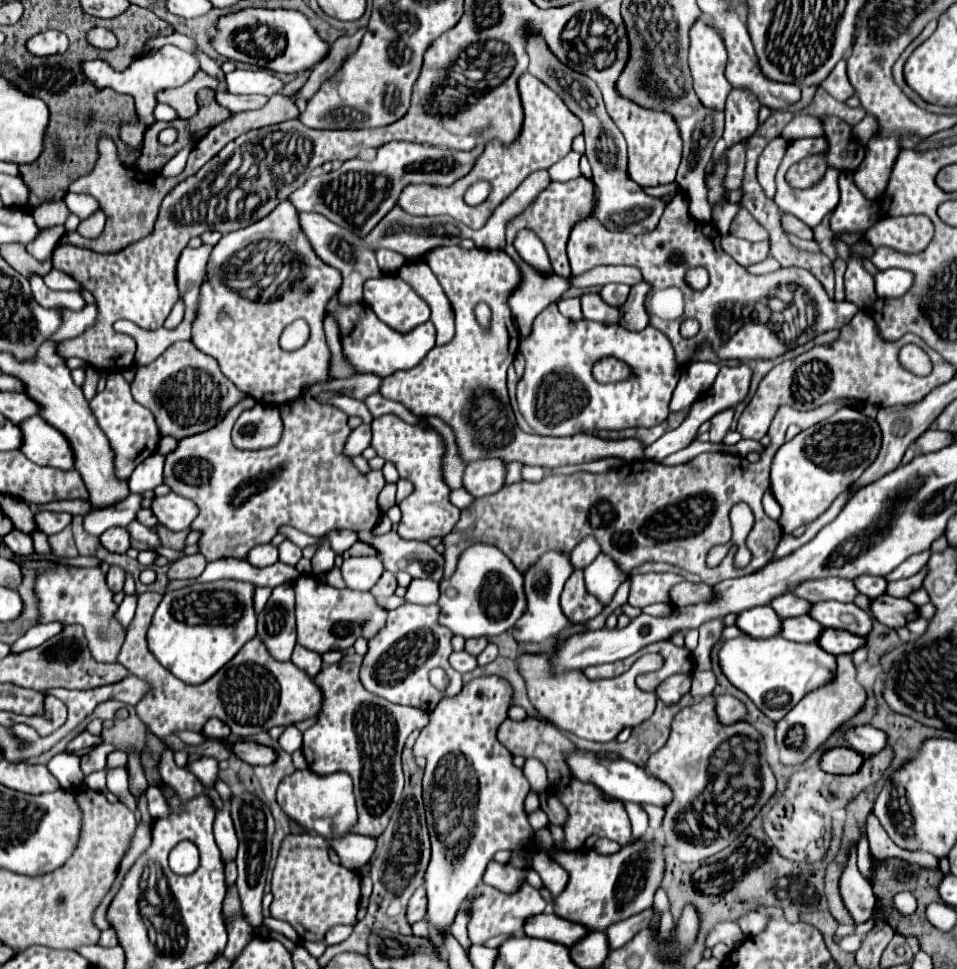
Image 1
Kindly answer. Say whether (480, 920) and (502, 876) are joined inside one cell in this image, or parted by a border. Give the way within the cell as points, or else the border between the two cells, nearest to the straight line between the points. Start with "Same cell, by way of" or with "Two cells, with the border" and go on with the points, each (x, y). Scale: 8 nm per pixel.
Two cells, with the border (482, 883), (494, 886), (504, 893), (515, 893), (519, 886), (526, 881)

